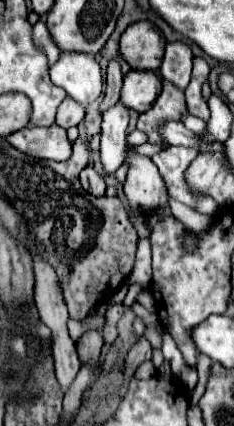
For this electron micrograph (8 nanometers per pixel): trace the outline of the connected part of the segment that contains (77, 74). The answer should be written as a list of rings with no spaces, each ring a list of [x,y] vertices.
[[[63,52],[59,62],[49,68],[51,82],[57,84],[81,106],[95,102],[101,96],[103,76],[101,68],[89,54]]]

